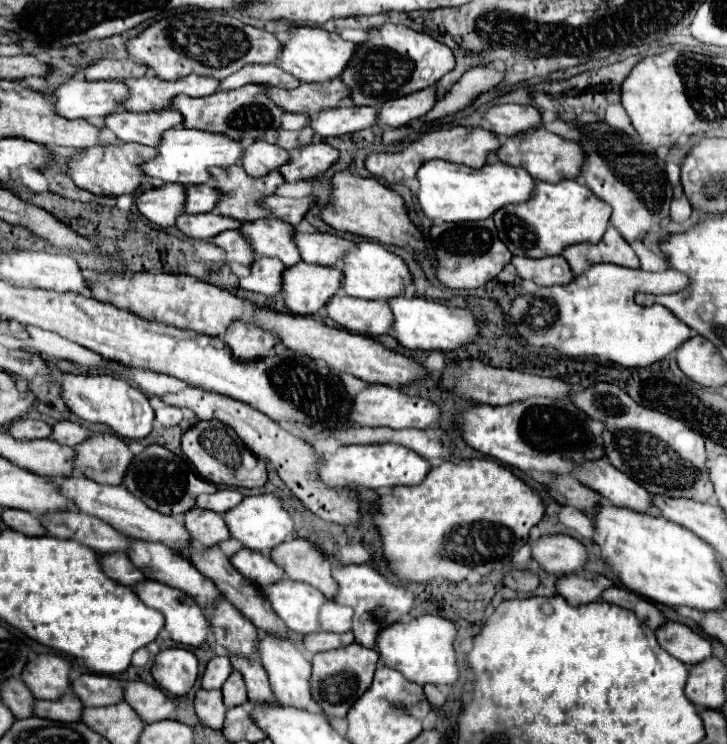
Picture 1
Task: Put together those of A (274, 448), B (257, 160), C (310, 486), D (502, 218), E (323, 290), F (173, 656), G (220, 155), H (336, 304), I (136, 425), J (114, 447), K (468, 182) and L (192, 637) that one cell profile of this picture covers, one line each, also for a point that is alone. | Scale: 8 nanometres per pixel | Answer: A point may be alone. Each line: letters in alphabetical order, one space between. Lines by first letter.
A C
B
D
E
F
G
H
I
J
K
L

